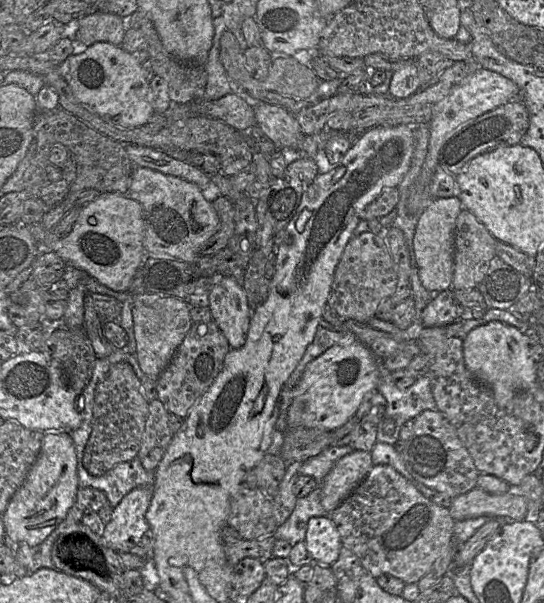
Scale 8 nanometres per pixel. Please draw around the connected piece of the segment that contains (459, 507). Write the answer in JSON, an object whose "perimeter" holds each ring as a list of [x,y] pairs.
{"perimeter":[[[475,487],[452,498],[449,511],[455,521],[479,516],[522,521],[527,515],[527,501],[524,496],[509,491],[495,495]]]}

